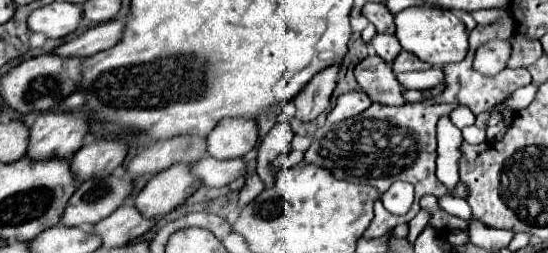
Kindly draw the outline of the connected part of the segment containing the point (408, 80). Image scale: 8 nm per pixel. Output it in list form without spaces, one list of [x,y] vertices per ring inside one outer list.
[[[429,69],[429,71],[415,71],[415,73],[397,73],[397,81],[405,89],[429,89],[443,81],[441,69]]]

